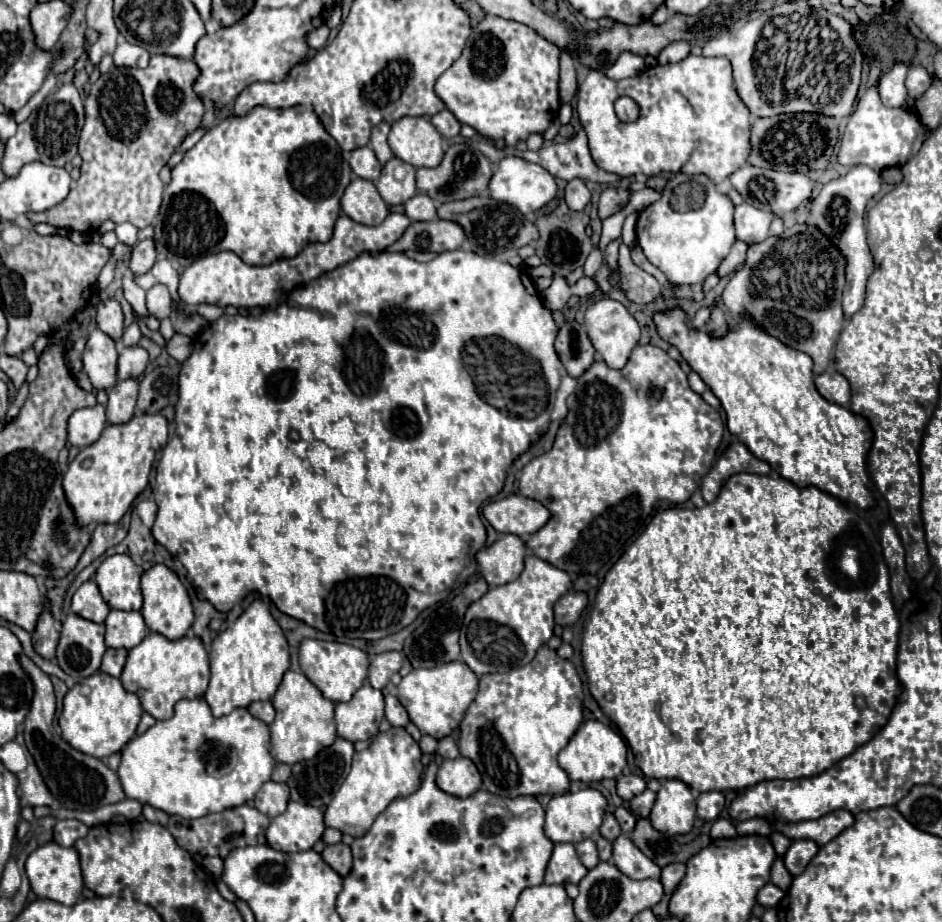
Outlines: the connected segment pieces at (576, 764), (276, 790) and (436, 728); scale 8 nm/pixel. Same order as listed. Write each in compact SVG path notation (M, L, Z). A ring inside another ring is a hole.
M588 720L584 722L568 746L560 750L558 754L558 764L560 768L568 774L570 780L576 782L598 782L604 778L618 778L622 774L622 768L626 766L626 742L618 732L614 732L610 726L598 722L598 720Z
M270 780L270 782L266 782L266 784L262 786L262 790L256 794L254 806L256 806L262 814L274 818L276 814L282 814L282 812L286 810L288 800L290 800L290 790L288 790L288 786Z
M454 660L434 668L414 668L398 684L398 700L402 702L410 720L418 726L422 734L440 740L452 734L454 728L458 728L460 718L464 718L464 710L476 696L476 690L478 690L476 674L468 668L466 662Z

